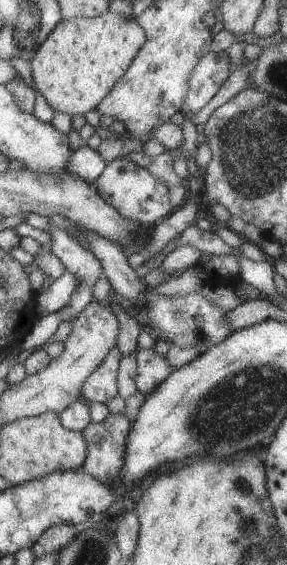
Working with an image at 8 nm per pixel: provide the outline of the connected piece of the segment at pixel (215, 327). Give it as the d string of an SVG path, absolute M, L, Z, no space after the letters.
M199 291L186 296L169 297L152 293L144 308L149 316L149 325L157 331L161 339L181 349L197 346L199 349L202 348L201 353L205 353L235 332L227 324L227 312L204 298Z

